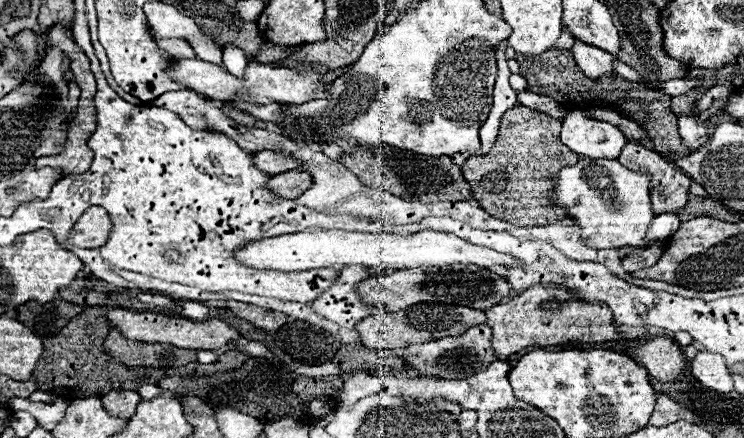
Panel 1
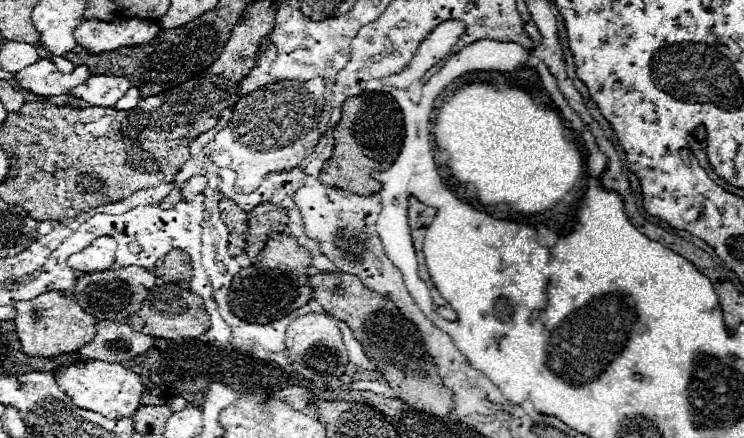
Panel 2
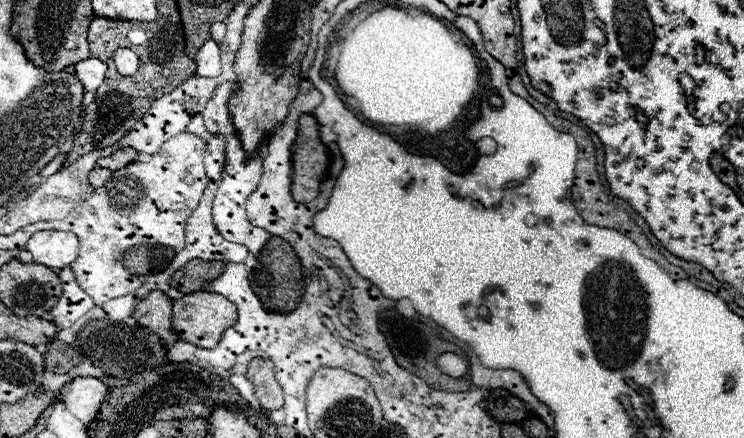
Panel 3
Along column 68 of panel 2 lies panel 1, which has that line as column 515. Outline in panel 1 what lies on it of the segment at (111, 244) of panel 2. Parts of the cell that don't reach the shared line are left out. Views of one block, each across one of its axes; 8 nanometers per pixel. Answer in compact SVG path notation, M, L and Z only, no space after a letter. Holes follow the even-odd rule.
M318 230L318 232L296 232L276 238L258 240L246 244L236 252L236 258L250 268L272 268L282 272L298 272L310 268L342 268L350 264L364 266L390 266L396 270L414 266L450 266L450 264L476 264L482 268L490 266L520 266L522 262L510 254L502 254L490 248L470 244L454 234L422 230L416 234L366 234L366 232L342 232L342 230Z

